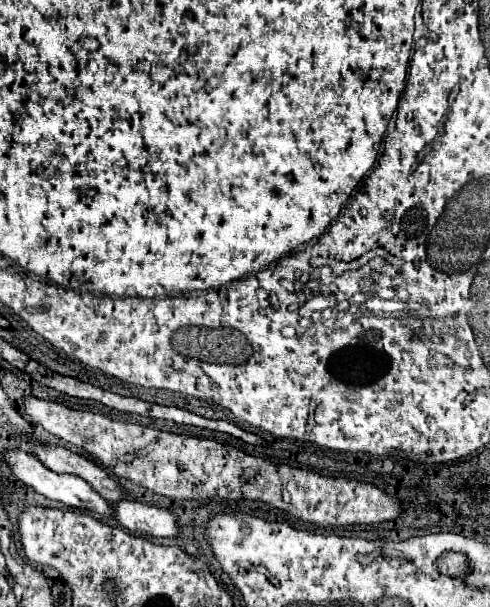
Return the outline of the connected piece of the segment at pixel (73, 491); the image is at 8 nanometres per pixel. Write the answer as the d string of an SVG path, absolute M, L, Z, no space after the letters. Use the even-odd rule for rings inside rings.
M4 450L4 462L8 464L8 468L12 470L12 474L24 482L26 486L34 488L36 492L44 494L46 498L50 500L58 500L66 506L72 506L72 508L86 508L86 510L92 510L96 514L102 514L102 516L112 516L112 506L108 500L100 498L100 494L96 494L92 490L92 486L88 482L84 482L82 478L76 478L72 474L56 474L52 470L48 470L38 458L34 458L32 454L26 454L22 450Z

